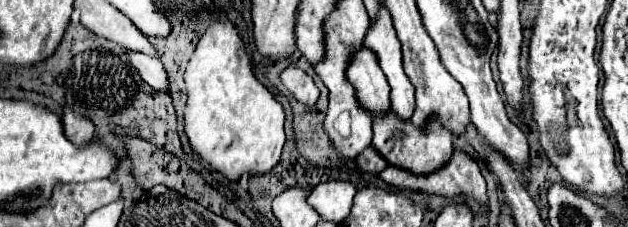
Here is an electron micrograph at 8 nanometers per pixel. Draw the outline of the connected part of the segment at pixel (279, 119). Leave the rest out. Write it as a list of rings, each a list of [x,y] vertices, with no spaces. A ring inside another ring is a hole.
[[[216,17],[204,29],[186,67],[184,81],[188,87],[186,135],[204,161],[232,181],[238,181],[244,171],[268,173],[280,161],[286,141],[284,107],[256,79],[252,55],[230,19]]]

